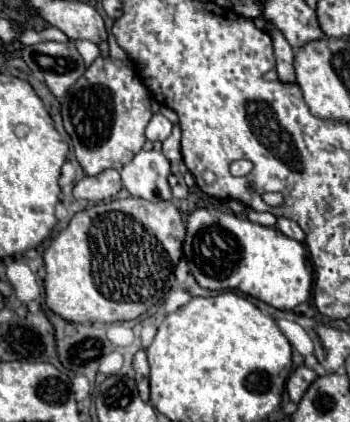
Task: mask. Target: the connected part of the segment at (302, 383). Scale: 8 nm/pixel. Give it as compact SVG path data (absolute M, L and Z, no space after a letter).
M308 365L296 367L296 369L292 371L292 375L288 377L288 381L286 381L286 391L288 391L290 399L292 399L294 403L298 403L300 397L304 395L304 391L308 389L308 385L310 385L314 379L316 379L316 373L314 373L312 367L308 367Z

